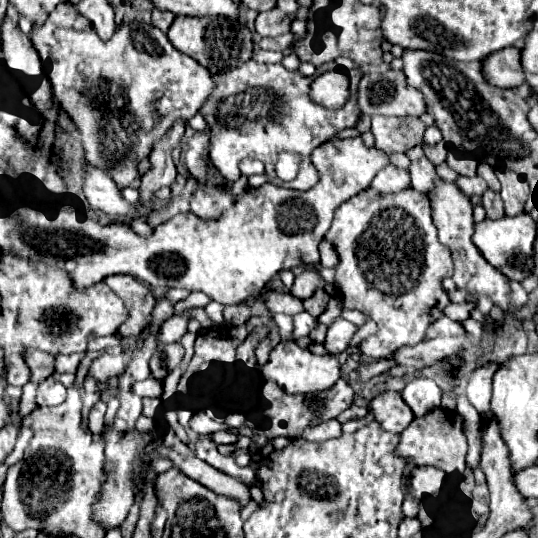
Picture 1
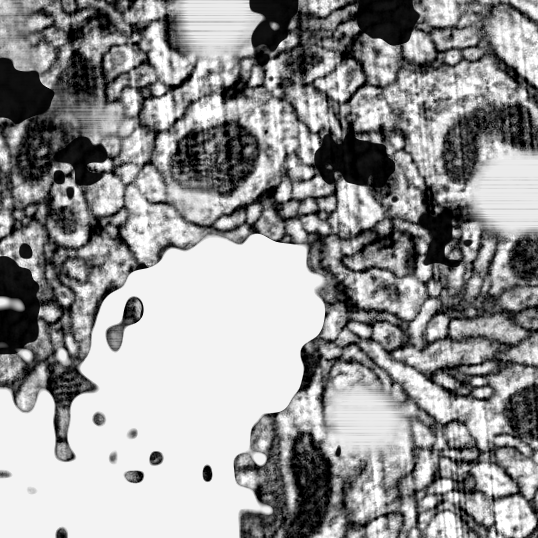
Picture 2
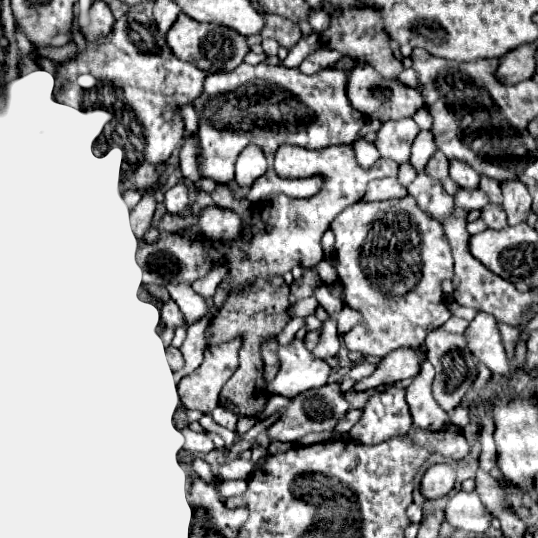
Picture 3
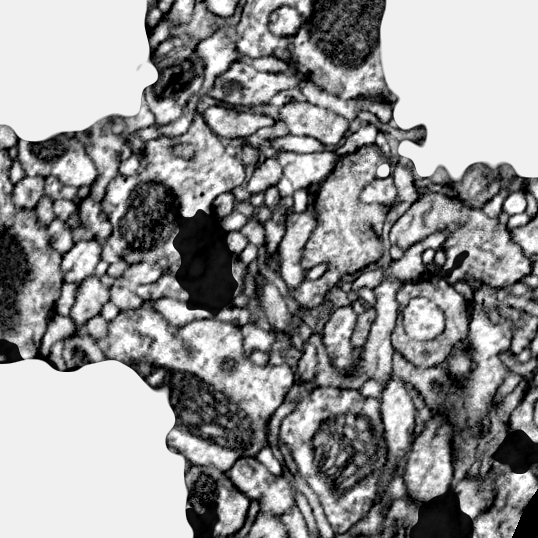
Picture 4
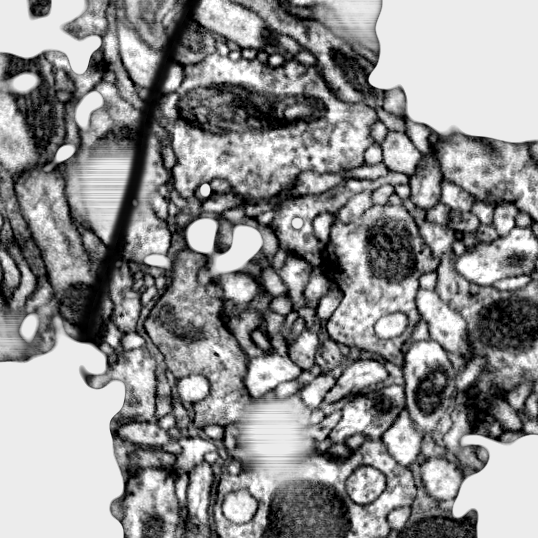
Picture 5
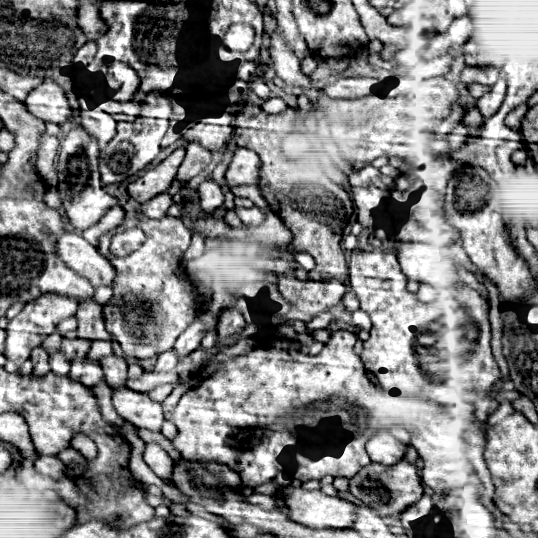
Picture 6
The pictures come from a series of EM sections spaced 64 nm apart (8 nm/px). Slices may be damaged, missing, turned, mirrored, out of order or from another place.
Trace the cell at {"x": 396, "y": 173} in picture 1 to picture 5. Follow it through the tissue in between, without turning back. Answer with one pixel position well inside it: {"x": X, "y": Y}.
{"x": 354, "y": 209}

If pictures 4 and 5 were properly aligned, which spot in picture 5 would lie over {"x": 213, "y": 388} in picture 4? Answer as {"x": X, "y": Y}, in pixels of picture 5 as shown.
{"x": 238, "y": 132}

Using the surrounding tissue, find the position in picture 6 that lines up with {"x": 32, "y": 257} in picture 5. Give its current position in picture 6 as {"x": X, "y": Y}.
{"x": 517, "y": 232}

